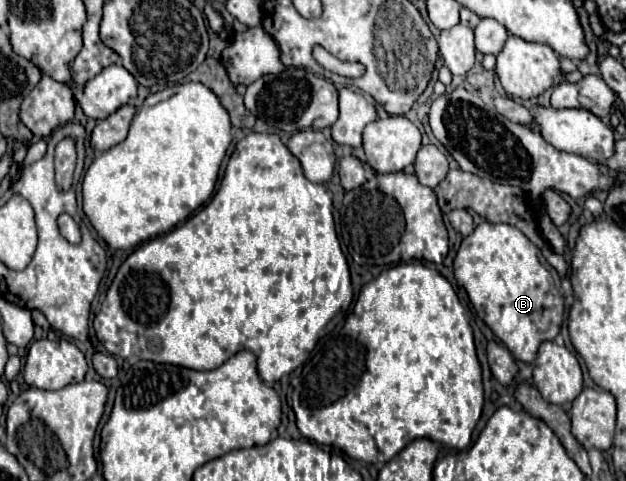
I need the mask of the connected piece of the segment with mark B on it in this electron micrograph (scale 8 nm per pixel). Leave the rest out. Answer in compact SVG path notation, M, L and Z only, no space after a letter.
M483 221L463 239L453 261L455 279L465 287L477 315L523 363L533 363L539 345L559 335L565 311L563 295L553 287L553 277L541 265L537 253L539 247L517 227Z

